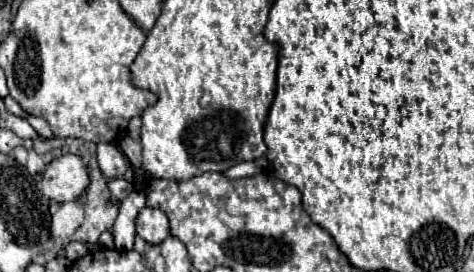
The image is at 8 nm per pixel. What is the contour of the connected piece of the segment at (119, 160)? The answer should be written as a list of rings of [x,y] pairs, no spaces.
[[[111,143],[97,145],[97,161],[99,161],[99,167],[107,179],[121,177],[125,173],[125,167],[127,167],[125,155]]]

